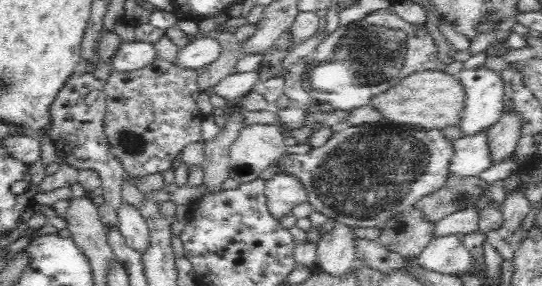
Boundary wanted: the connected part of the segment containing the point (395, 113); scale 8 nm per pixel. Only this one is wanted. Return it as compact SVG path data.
M431 68L403 77L397 85L373 95L369 99L369 104L381 114L383 119L392 121L396 125L407 124L417 128L441 129L456 125L464 99L465 94L456 76L453 77L441 70Z

